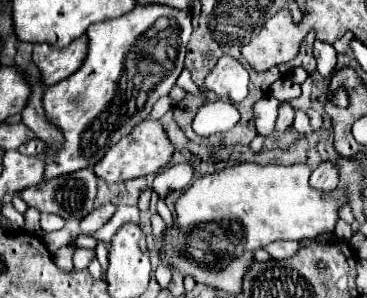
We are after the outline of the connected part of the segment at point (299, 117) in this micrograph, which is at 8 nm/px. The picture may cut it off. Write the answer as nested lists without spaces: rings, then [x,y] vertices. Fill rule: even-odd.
[[[294,110],[294,128],[296,128],[300,134],[310,134],[310,132],[312,132],[310,122],[308,122],[308,116],[306,116],[302,110]]]

